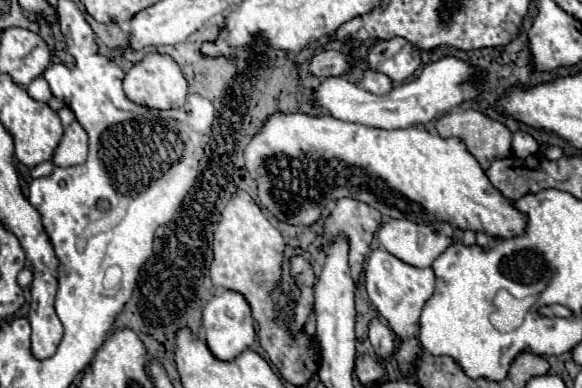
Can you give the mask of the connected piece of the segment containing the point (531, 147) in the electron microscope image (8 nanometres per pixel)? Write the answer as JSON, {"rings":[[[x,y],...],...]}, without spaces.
{"rings":[[[517,131],[513,135],[513,153],[519,159],[527,159],[529,155],[537,155],[539,153],[539,145],[537,145],[537,141],[529,133]]]}

